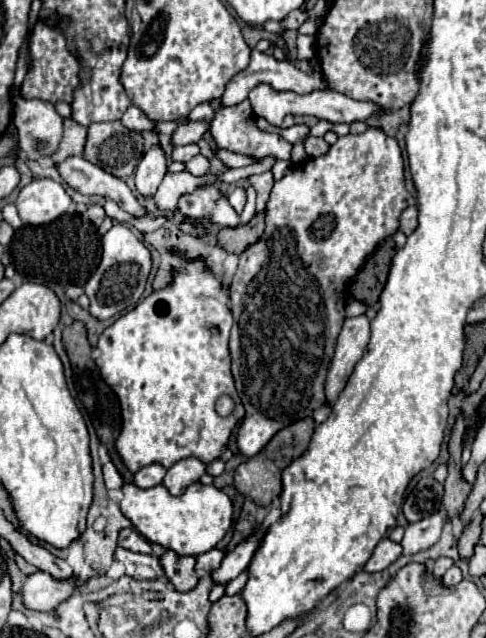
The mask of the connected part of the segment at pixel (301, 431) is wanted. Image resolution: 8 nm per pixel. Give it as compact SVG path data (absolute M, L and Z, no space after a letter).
M303 418L283 430L279 430L271 442L253 458L249 458L247 462L239 464L235 470L235 488L243 494L249 496L257 506L269 506L273 498L279 496L281 492L281 472L287 464L291 464L295 458L299 458L311 440L311 434L315 430L315 422L313 418Z

